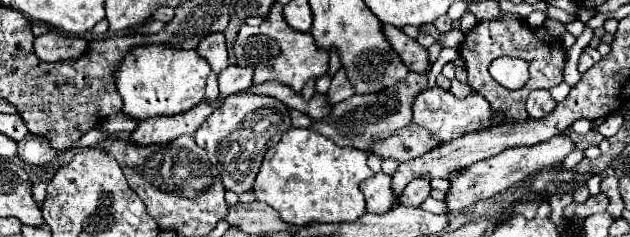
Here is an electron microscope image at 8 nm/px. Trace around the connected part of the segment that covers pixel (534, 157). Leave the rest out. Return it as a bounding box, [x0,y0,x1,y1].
[444,135,576,213]

